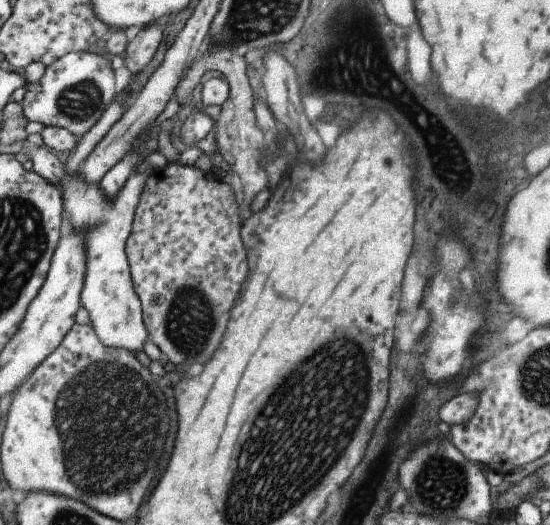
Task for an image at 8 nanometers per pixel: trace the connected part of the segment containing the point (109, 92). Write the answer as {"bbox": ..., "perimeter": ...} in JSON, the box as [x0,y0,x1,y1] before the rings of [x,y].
{"bbox":[20,52,118,138],"perimeter":[[[69,52],[44,67],[43,74],[35,83],[24,85],[24,96],[20,101],[23,115],[28,121],[37,121],[42,126],[55,126],[69,131],[77,138],[90,130],[101,117],[109,102],[116,96],[118,79],[104,56],[91,52]]]}

